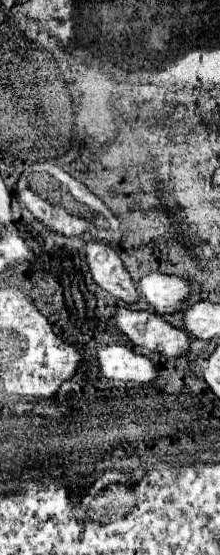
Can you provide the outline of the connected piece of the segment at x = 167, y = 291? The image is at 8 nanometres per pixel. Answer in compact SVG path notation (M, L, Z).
M151 272L137 282L139 294L151 304L151 308L165 316L183 310L183 302L193 294L193 288L177 276Z

